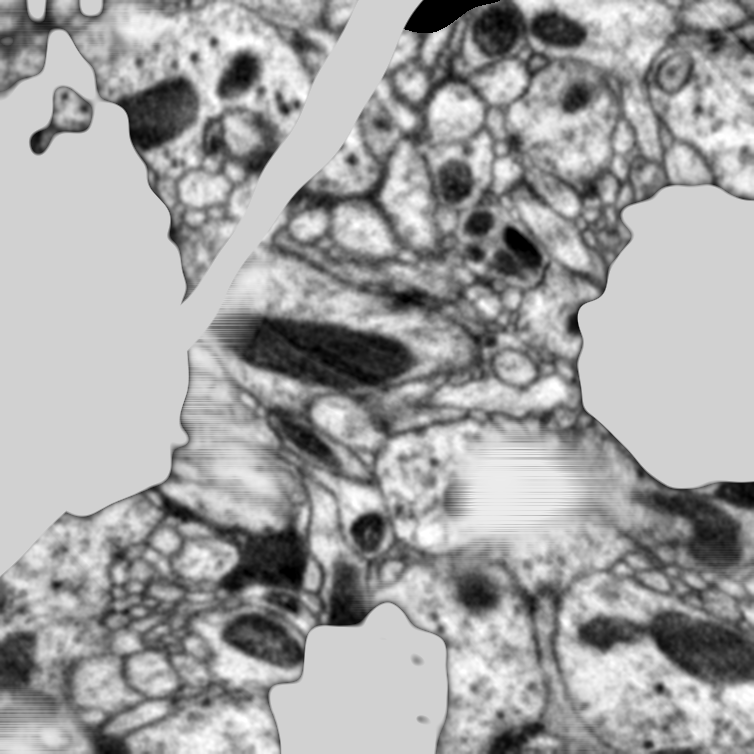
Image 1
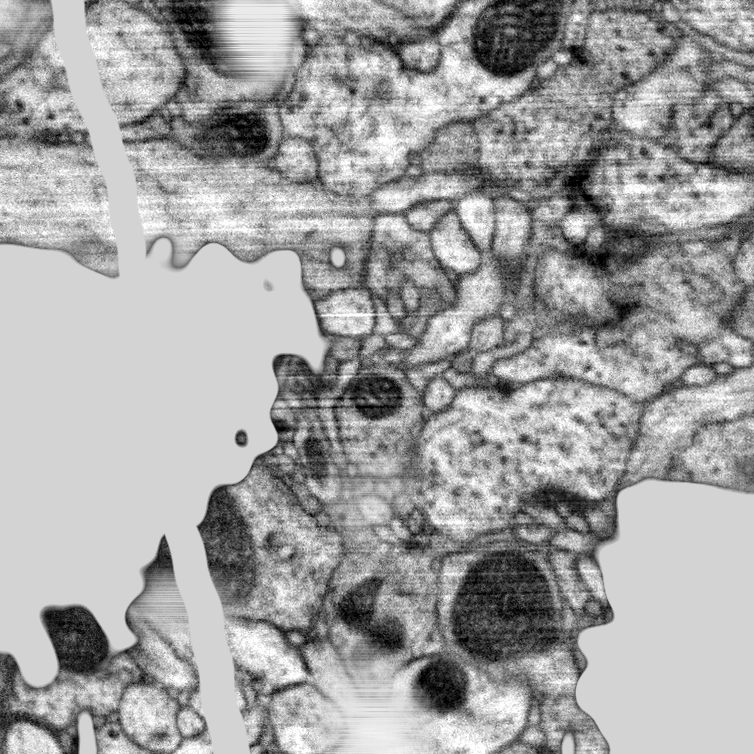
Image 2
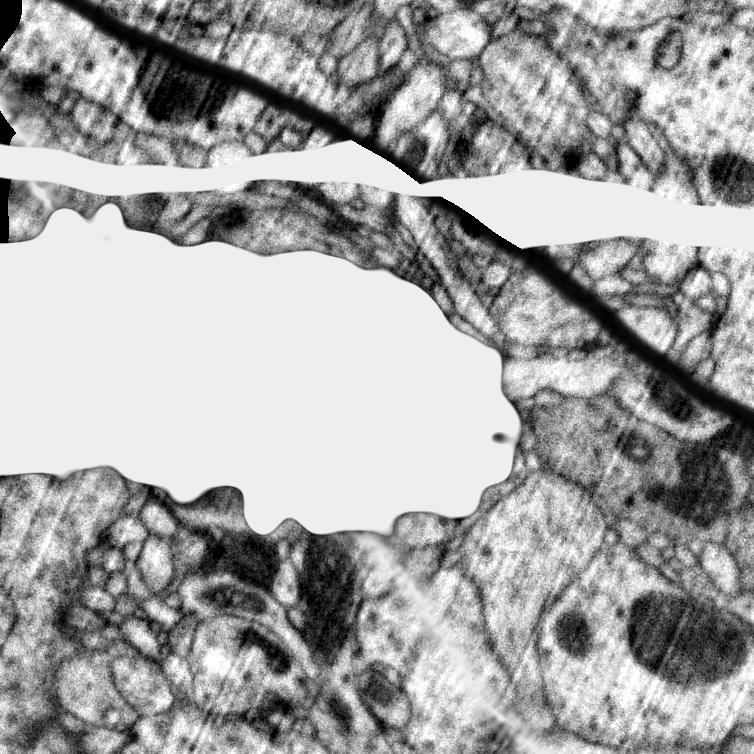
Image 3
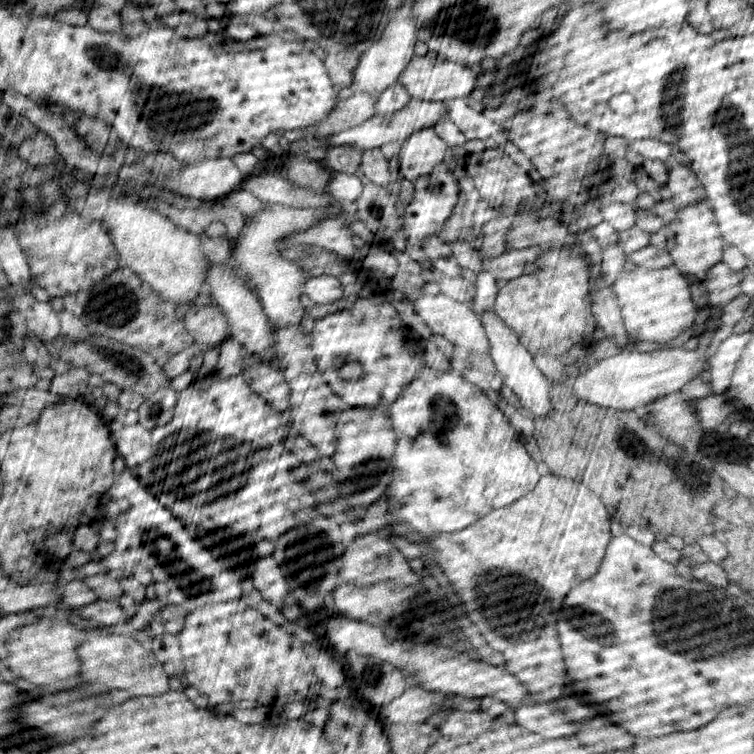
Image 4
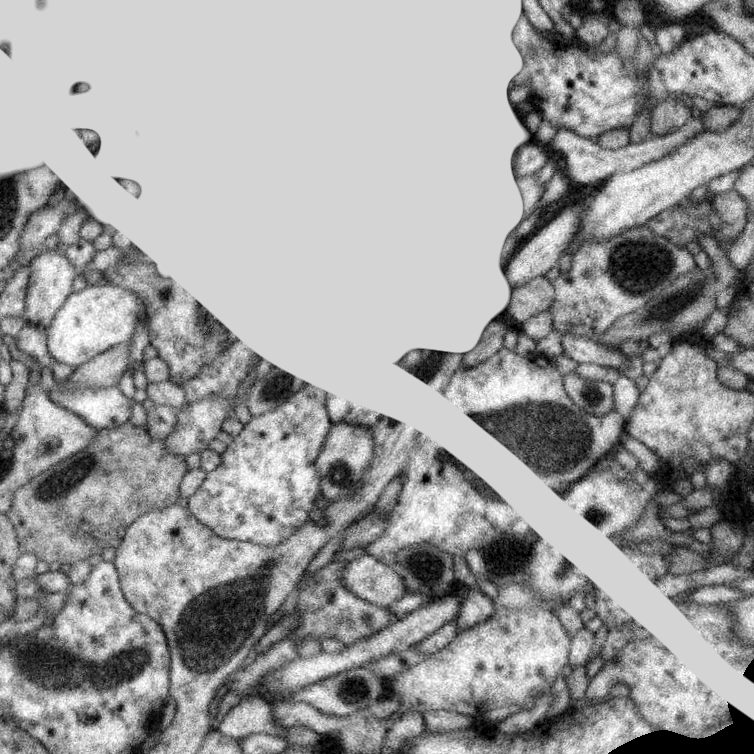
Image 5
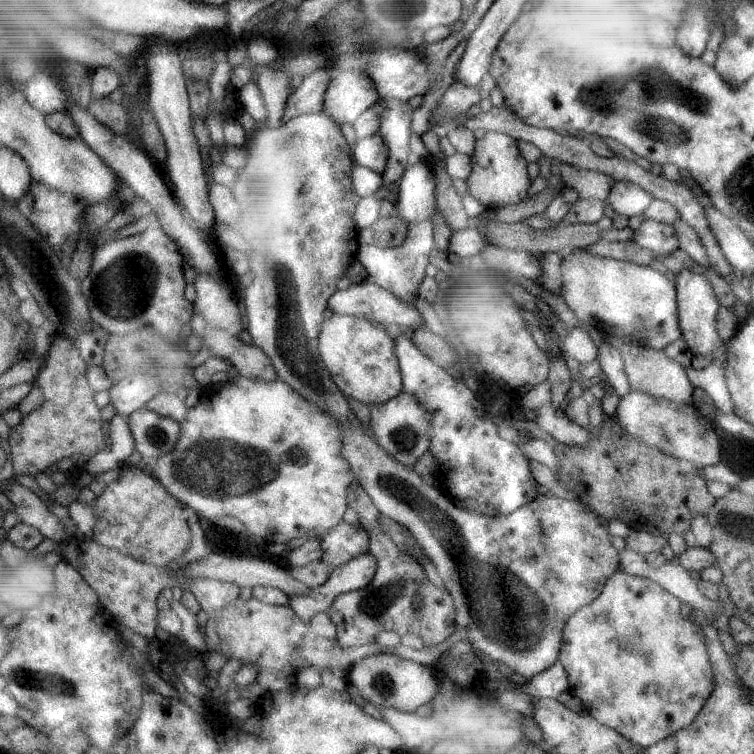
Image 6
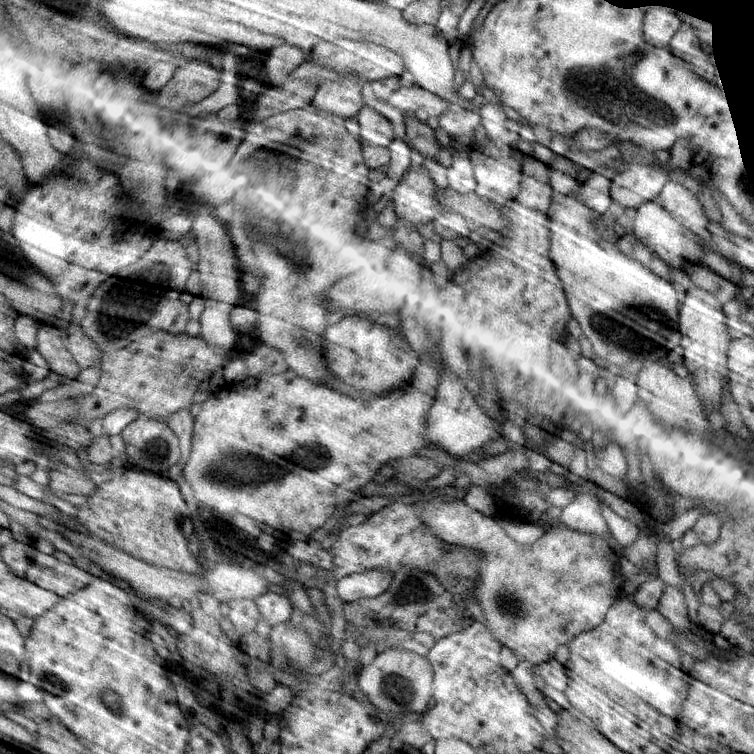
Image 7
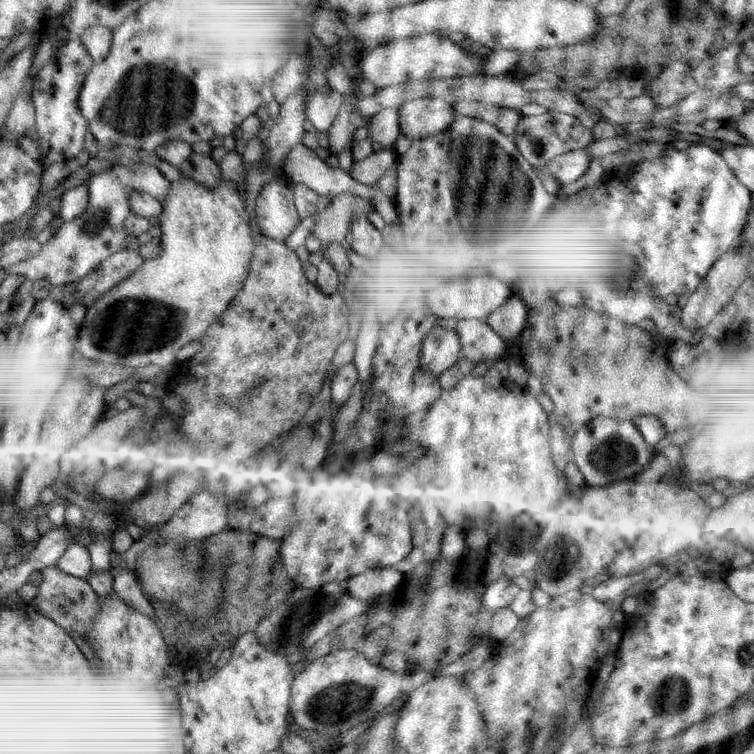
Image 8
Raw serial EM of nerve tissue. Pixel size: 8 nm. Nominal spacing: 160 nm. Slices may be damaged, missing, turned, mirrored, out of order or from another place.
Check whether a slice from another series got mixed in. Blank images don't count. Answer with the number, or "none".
2

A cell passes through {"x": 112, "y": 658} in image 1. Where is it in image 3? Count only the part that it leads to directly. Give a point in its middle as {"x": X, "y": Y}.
{"x": 86, "y": 686}

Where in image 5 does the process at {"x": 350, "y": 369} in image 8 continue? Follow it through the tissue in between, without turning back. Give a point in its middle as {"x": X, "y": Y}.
{"x": 346, "y": 451}

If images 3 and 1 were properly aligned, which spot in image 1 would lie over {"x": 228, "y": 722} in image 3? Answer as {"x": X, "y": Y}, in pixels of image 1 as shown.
{"x": 254, "y": 699}

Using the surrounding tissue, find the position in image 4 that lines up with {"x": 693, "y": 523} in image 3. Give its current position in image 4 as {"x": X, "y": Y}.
{"x": 688, "y": 524}

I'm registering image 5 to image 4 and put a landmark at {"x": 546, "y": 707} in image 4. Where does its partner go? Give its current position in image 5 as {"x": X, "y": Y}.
{"x": 183, "y": 736}

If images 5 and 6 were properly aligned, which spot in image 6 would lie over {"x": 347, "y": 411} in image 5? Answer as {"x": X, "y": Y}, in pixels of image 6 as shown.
{"x": 382, "y": 395}

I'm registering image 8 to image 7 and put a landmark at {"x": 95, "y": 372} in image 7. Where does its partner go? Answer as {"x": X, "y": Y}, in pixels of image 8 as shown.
{"x": 658, "y": 355}

